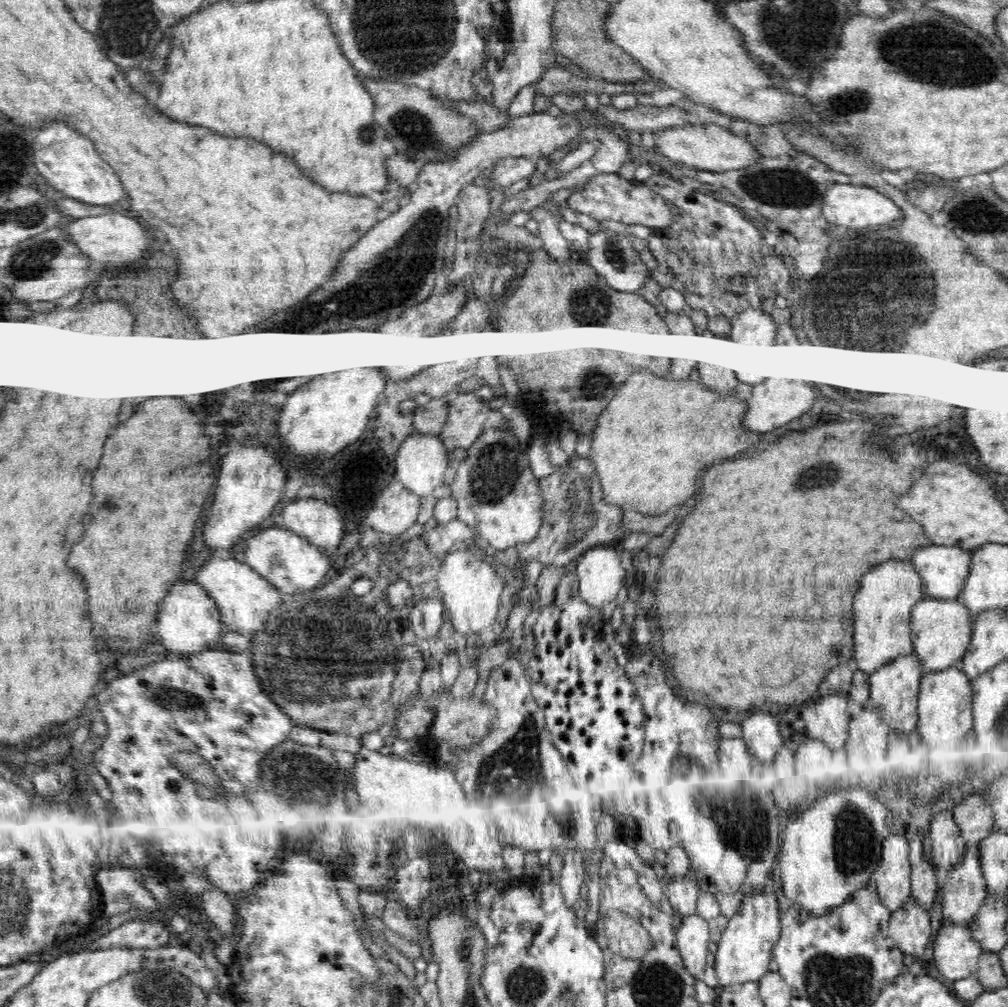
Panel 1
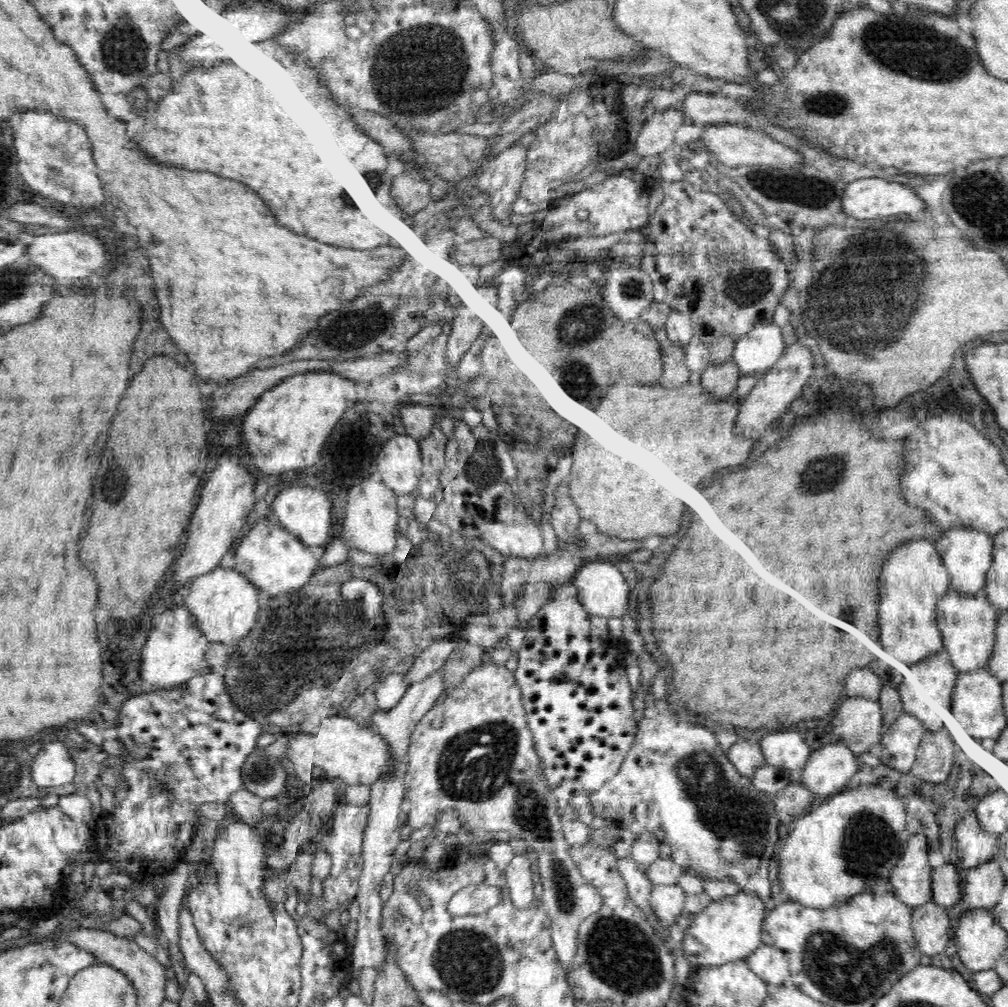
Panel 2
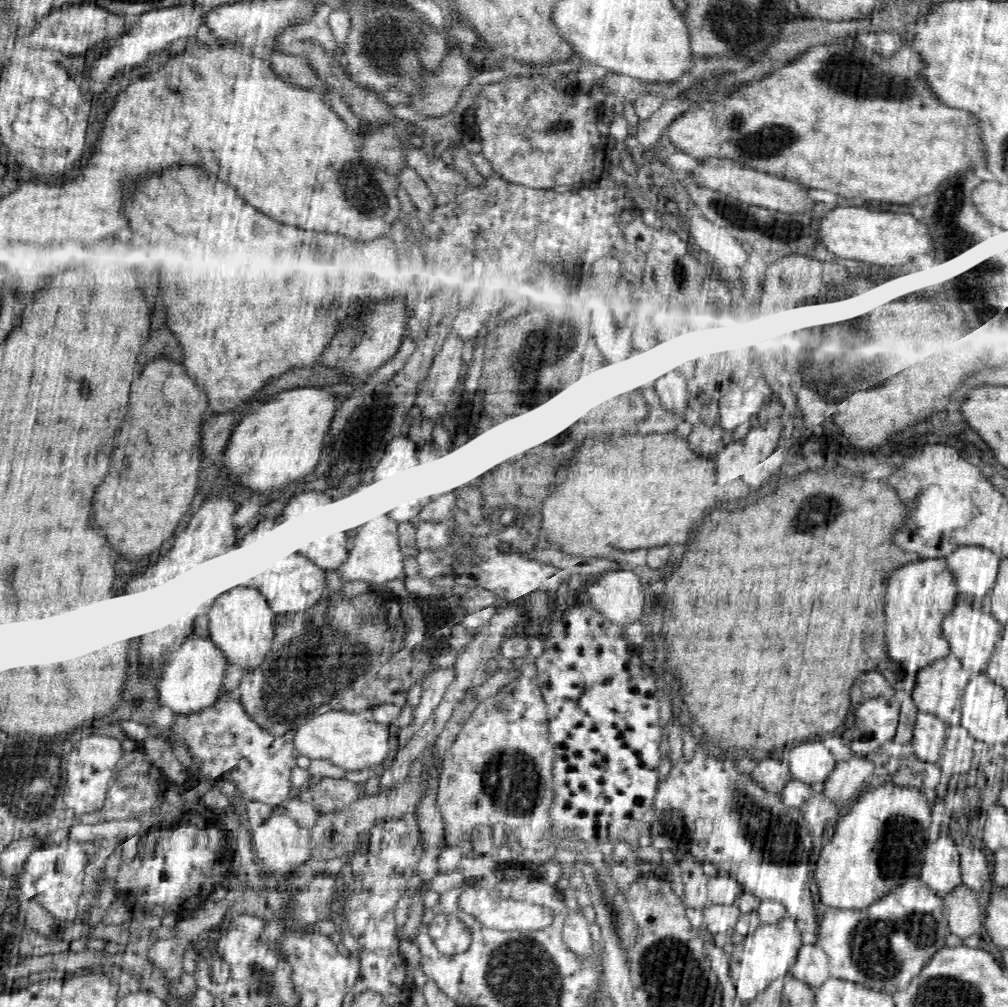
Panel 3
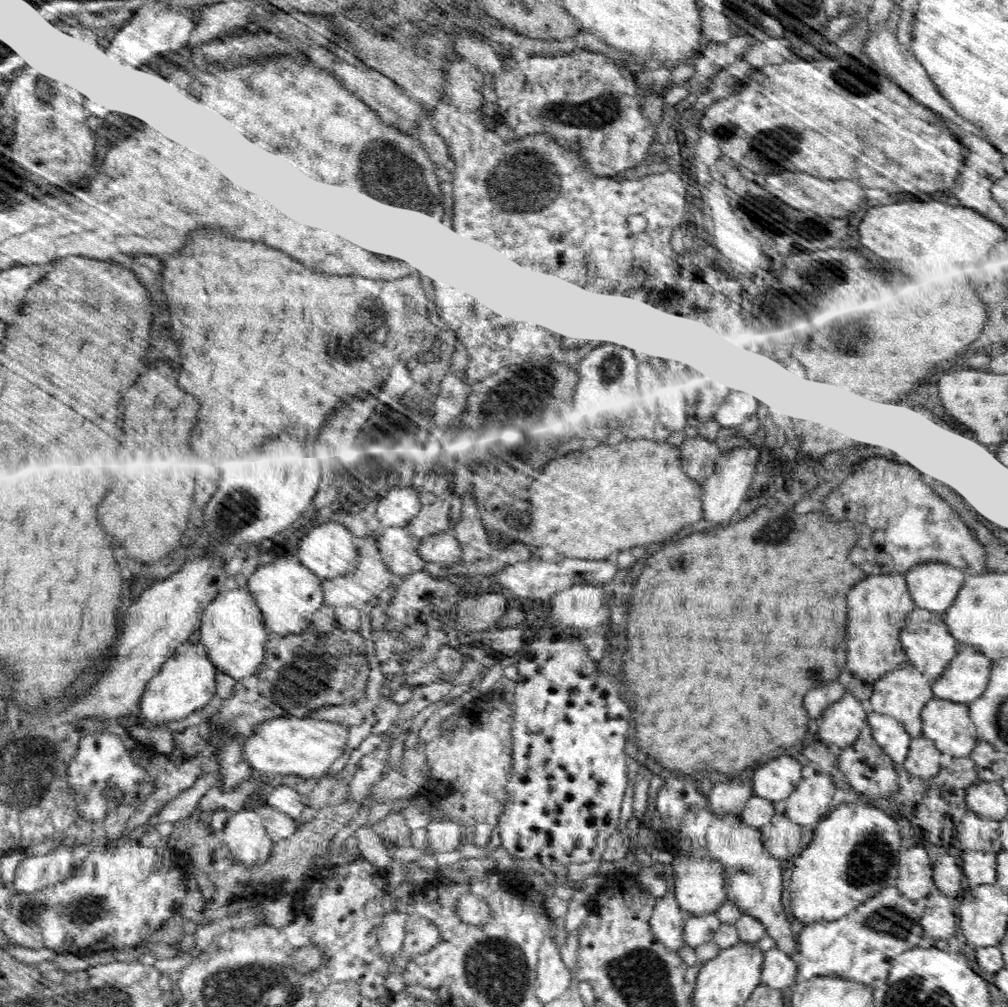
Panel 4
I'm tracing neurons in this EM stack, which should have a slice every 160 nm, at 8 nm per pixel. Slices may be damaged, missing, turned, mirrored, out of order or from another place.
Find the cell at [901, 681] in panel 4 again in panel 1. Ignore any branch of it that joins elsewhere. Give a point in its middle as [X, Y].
[896, 691]

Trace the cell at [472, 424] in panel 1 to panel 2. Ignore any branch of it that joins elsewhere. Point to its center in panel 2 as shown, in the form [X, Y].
[433, 449]

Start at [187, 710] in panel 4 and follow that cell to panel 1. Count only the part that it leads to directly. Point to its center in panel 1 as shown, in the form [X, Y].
[188, 627]

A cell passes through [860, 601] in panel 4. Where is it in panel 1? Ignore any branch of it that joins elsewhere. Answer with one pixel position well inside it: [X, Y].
[884, 606]

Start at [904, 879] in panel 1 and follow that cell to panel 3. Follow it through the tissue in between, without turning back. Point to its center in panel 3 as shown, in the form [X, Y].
[941, 872]

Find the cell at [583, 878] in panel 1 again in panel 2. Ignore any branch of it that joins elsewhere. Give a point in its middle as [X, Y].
[521, 887]

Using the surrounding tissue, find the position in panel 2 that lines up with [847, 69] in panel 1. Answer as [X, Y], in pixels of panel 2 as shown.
[850, 59]

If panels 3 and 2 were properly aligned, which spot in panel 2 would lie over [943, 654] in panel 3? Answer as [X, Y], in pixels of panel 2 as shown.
[928, 646]

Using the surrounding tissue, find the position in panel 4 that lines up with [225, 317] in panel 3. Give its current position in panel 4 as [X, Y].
[220, 334]

